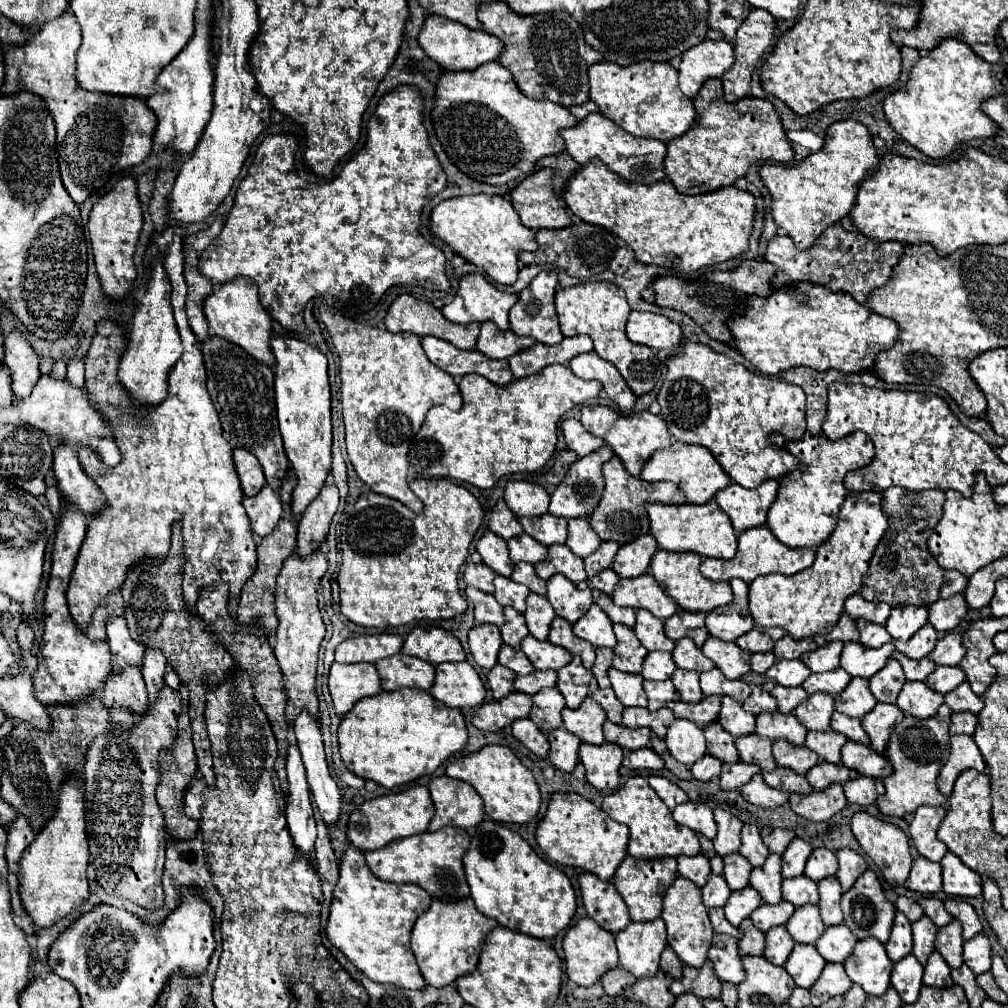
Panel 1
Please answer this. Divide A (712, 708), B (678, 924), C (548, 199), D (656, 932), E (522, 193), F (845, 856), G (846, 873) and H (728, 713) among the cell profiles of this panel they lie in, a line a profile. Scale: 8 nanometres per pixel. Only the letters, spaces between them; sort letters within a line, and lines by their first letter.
A
B
C E
D
F G
H

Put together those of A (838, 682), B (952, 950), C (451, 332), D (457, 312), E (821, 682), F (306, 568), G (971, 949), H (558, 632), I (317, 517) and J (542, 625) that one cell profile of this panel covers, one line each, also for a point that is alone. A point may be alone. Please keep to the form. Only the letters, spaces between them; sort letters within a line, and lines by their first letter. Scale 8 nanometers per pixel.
A E
B
C
D
F
G
H
I
J

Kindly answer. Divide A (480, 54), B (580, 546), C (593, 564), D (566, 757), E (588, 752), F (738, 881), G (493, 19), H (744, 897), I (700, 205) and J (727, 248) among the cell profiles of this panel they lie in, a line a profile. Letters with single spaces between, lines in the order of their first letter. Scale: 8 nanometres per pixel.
A
B
C
D
E
F
G
H
I J

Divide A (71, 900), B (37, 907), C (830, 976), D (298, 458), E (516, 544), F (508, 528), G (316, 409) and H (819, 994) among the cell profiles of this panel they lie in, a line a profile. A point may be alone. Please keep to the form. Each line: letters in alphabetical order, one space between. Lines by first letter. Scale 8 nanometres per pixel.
A B
C H
D G
E
F

